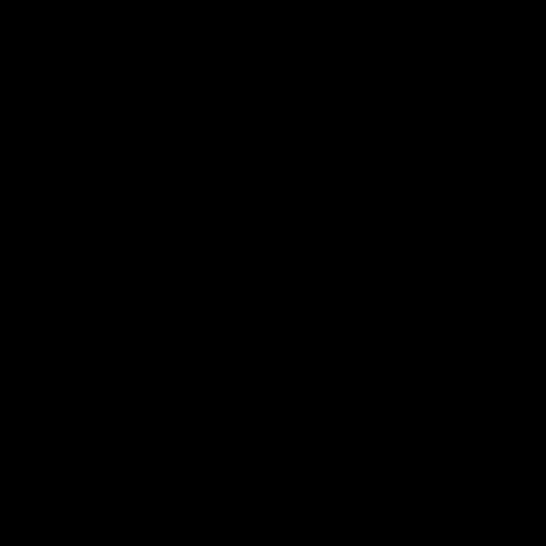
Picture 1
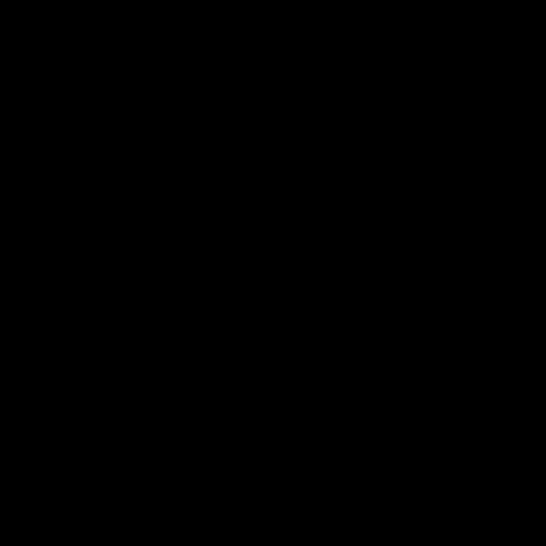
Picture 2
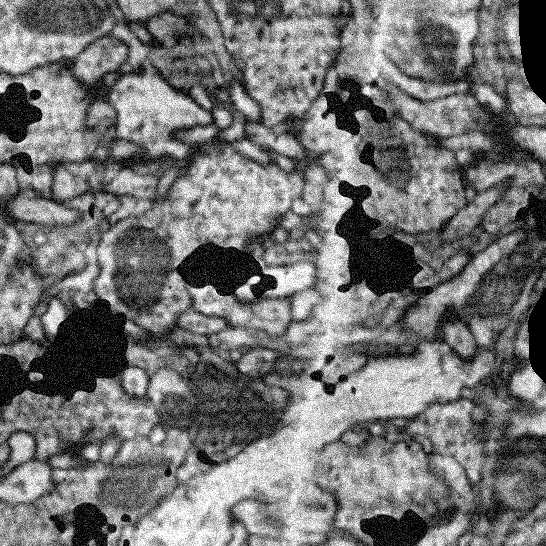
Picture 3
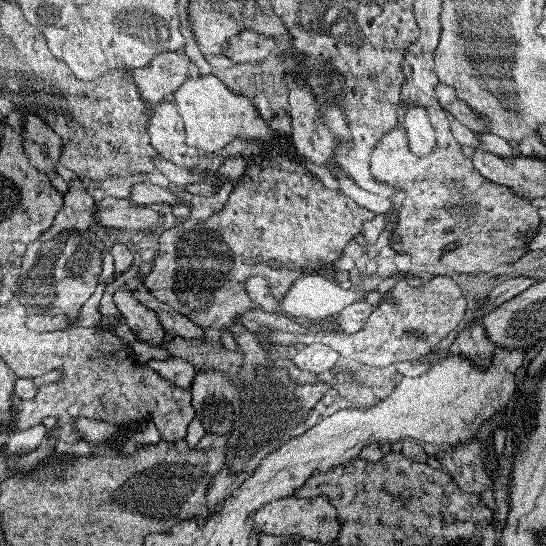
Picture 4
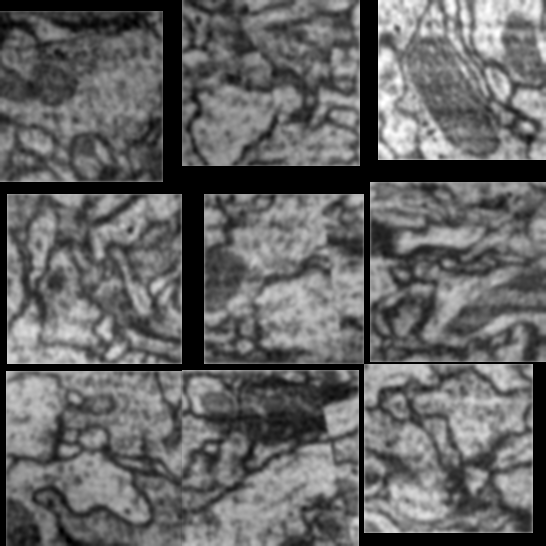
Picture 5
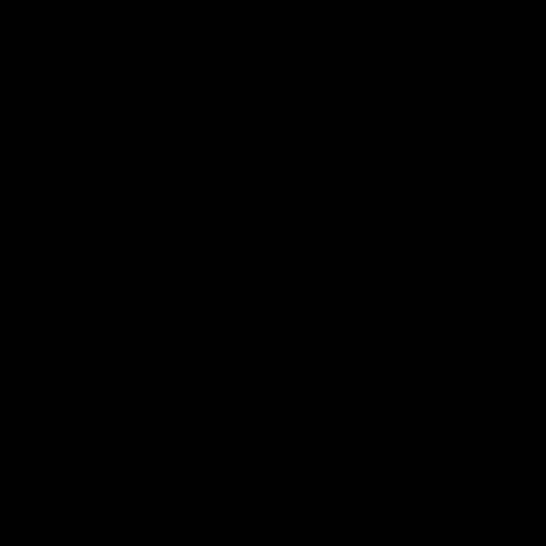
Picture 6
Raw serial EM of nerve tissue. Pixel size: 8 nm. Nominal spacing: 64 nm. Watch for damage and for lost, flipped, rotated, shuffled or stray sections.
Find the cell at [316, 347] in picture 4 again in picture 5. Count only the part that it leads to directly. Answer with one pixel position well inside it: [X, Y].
[292, 376]

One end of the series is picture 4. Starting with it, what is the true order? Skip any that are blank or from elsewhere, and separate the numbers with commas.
4, 3, 5

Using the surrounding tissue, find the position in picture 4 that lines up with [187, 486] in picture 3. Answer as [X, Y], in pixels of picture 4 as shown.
[218, 496]

